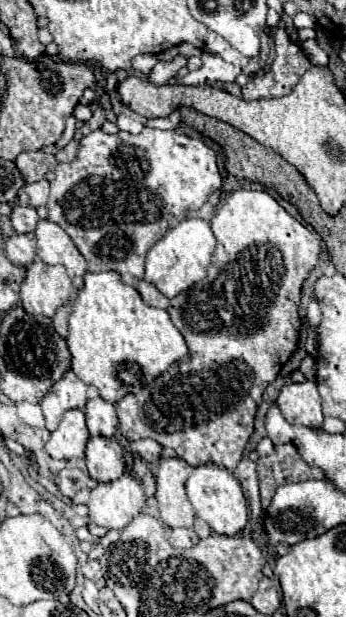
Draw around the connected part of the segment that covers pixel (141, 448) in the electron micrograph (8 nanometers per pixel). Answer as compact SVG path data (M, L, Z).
M137 440L137 442L129 442L129 448L133 454L137 454L139 458L147 460L147 462L155 462L159 460L159 454L161 454L161 446L155 442L155 440Z

